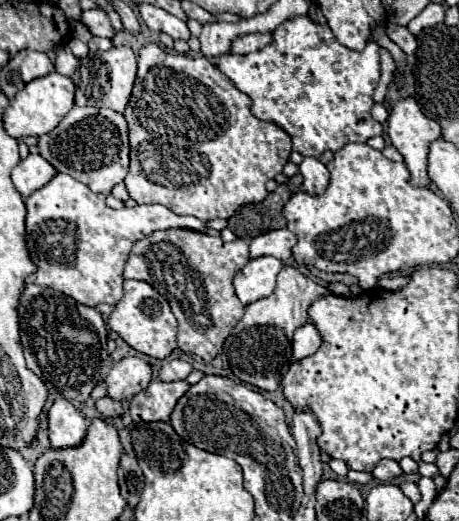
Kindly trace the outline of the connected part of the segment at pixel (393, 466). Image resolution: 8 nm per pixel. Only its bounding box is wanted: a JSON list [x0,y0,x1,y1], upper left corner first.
[372,460,402,482]

